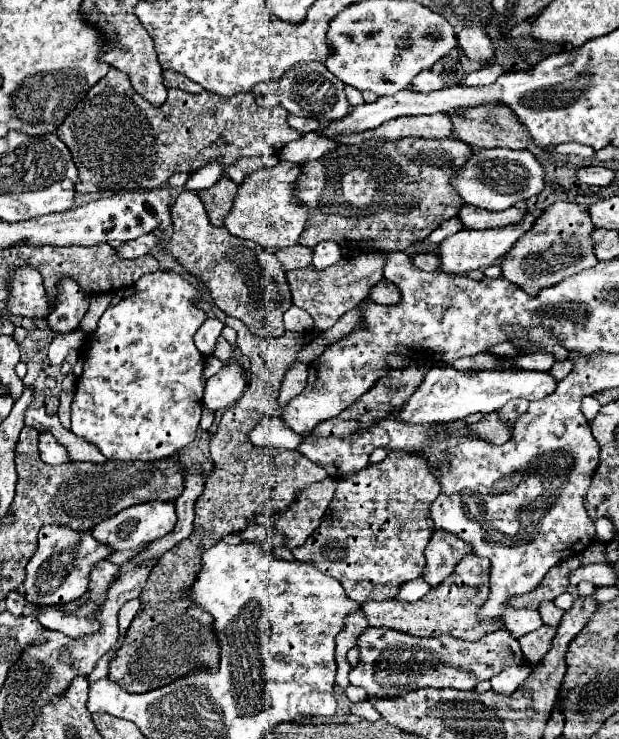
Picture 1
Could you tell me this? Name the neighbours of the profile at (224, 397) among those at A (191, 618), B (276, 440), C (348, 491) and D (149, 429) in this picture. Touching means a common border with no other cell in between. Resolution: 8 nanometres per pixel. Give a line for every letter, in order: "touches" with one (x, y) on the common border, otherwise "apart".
A: touches (233, 402)
B: apart
C: apart
D: touches (203, 395)

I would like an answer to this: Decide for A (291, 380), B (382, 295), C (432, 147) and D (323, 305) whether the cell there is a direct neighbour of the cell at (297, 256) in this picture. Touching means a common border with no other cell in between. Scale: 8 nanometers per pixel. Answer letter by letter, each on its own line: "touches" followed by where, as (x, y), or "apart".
A: apart
B: apart
C: touches (306, 246)
D: touches (297, 268)

